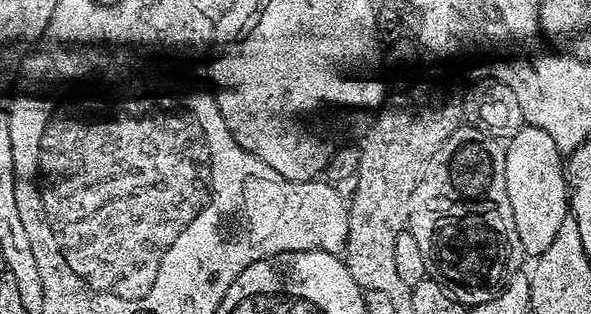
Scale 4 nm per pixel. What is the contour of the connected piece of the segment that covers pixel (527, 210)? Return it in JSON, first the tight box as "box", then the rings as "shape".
{"box":[506,126,568,258],"shape":[[[523,126],[509,137],[506,149],[506,185],[508,186],[508,202],[512,202],[512,218],[516,218],[516,234],[520,234],[520,246],[527,257],[537,258],[552,246],[552,238],[556,238],[556,230],[568,219],[568,185],[564,171],[564,156],[558,151],[552,137],[544,134],[544,130]]]}

